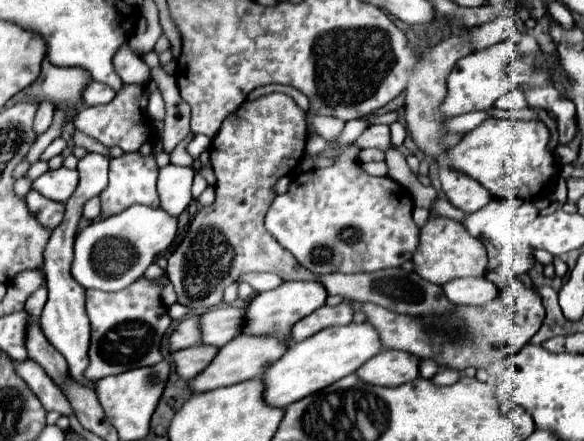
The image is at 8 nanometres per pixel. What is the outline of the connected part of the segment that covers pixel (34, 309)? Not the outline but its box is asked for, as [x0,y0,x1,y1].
[26,286,47,322]

